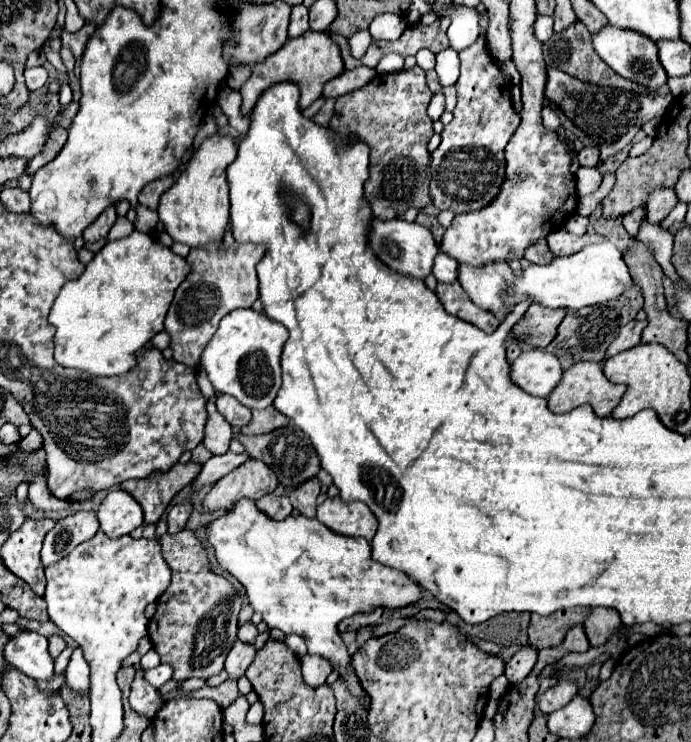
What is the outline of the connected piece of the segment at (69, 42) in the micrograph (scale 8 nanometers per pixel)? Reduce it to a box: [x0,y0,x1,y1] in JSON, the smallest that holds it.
[61,24,95,60]

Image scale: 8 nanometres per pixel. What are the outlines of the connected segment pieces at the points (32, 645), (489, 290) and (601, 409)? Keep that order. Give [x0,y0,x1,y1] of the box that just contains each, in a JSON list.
[[3,632,53,680],[457,262,515,318],[547,362,625,416]]

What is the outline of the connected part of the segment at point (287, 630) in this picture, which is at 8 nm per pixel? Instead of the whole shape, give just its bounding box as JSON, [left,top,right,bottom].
[207,498,421,702]

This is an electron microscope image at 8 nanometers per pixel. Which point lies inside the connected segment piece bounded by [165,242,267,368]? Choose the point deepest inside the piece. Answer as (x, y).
(223, 279)

